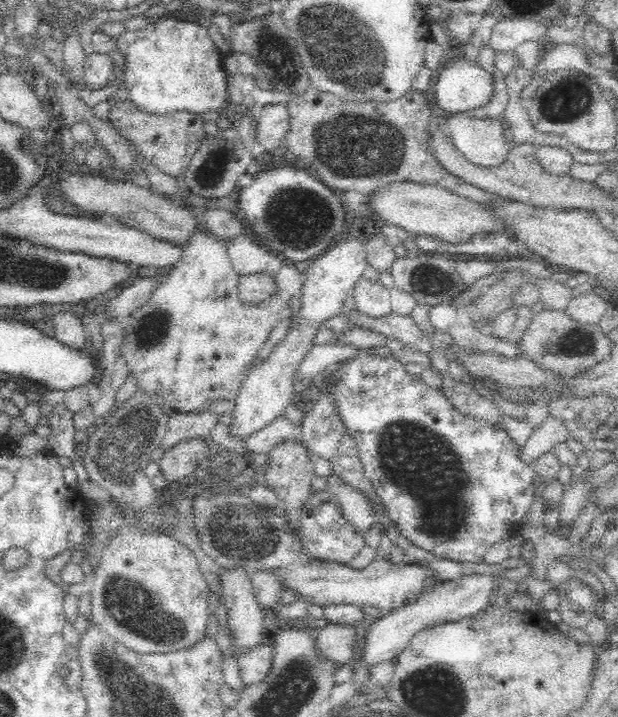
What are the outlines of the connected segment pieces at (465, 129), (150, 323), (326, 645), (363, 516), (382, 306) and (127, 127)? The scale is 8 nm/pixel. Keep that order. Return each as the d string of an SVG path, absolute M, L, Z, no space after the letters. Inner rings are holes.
M466 110L448 116L448 120L443 116L440 125L456 150L472 164L496 166L509 152L498 118L474 118Z
M193 230L186 236L186 242L182 244L183 257L182 260L173 268L169 270L169 277L163 280L163 283L157 286L157 289L152 293L150 300L142 307L139 308L131 316L131 323L125 327L126 340L124 340L124 356L128 363L129 369L135 373L137 380L137 386L142 391L150 395L154 402L160 407L167 407L172 411L181 411L182 413L198 413L201 409L208 410L208 405L212 401L220 399L221 401L233 401L238 397L238 392L242 381L245 379L245 375L250 368L249 363L254 359L257 354L257 350L261 348L261 345L268 339L270 332L276 327L278 322L286 321L292 316L288 311L288 298L298 290L302 288L305 277L304 274L298 271L298 268L294 267L292 262L284 261L280 270L276 272L275 276L278 277L279 287L274 296L271 296L267 301L263 301L258 305L245 305L239 298L239 278L240 274L237 273L227 253L227 239L224 236L214 234L212 230Z
M319 623L317 647L328 658L348 664L354 658L356 636L354 624Z
M329 477L327 490L332 494L331 498L344 510L345 517L356 526L356 530L366 531L374 522L371 505L362 492L343 482L338 483L334 477Z
M363 275L352 286L349 299L355 302L355 308L368 316L384 316L391 312L389 289L379 281L371 282Z
M128 100L120 101L112 106L110 123L125 139L128 138L132 142L148 164L154 165L171 177L185 174L205 134L202 131L205 121L200 113L176 110L166 114L148 114L138 110Z

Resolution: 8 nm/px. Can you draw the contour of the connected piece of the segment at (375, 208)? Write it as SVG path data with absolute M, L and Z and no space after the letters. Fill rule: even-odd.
M394 179L390 184L374 190L368 195L368 208L384 224L403 228L408 236L426 235L442 242L464 242L476 232L502 231L502 225L475 201L469 201L440 185Z

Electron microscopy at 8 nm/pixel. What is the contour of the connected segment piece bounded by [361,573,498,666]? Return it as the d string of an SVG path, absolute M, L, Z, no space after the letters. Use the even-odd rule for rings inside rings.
M498 574L462 575L454 580L440 580L438 584L430 586L422 594L418 594L404 606L383 613L374 624L371 625L365 637L363 656L361 660L370 666L384 662L384 660L395 660L402 652L404 646L410 639L422 629L430 628L440 622L452 622L454 620L468 618L483 610L489 605L489 594L498 585Z

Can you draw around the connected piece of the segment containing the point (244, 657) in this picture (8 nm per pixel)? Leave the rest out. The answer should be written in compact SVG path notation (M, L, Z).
M264 639L258 646L235 656L238 672L244 685L248 683L258 683L266 678L268 668L270 668L270 646L267 639Z

